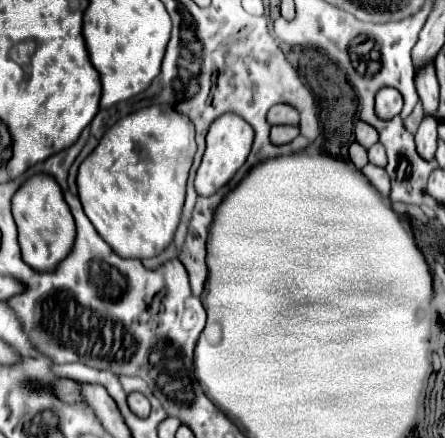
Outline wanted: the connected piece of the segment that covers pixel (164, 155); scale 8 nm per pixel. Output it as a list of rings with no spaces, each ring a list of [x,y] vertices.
[[[153,105],[119,119],[111,129],[107,129],[93,153],[81,163],[77,187],[85,215],[117,255],[125,259],[155,257],[173,241],[185,201],[185,183],[193,165],[195,149],[193,123],[189,123],[189,119],[179,111],[173,111],[173,107]]]

